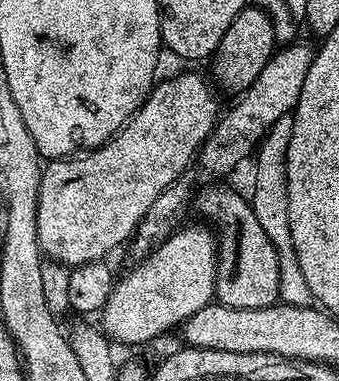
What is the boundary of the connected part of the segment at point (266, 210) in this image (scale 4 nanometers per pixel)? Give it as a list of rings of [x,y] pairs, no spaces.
[[[293,114],[280,116],[276,124],[261,142],[258,143],[256,153],[253,155],[254,162],[254,198],[252,205],[256,212],[256,220],[264,228],[268,240],[272,240],[272,248],[276,248],[276,264],[280,264],[280,288],[279,299],[287,306],[314,306],[312,288],[300,269],[300,260],[296,260],[296,248],[292,244],[292,228],[288,224],[288,188],[286,187],[286,161],[288,160],[288,144],[292,140]]]

